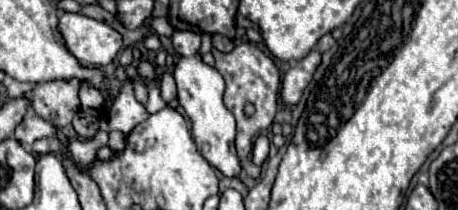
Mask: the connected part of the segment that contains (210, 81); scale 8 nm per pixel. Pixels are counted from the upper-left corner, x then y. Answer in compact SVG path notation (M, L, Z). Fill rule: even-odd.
M189 31L173 33L173 49L179 55L179 61L175 63L175 69L173 69L177 91L179 91L179 103L193 123L191 131L199 153L223 175L237 177L241 171L241 165L235 151L235 117L223 105L223 89L225 89L223 77L219 75L219 71L215 71L215 67L203 63L199 47L201 47L201 35L189 33Z

